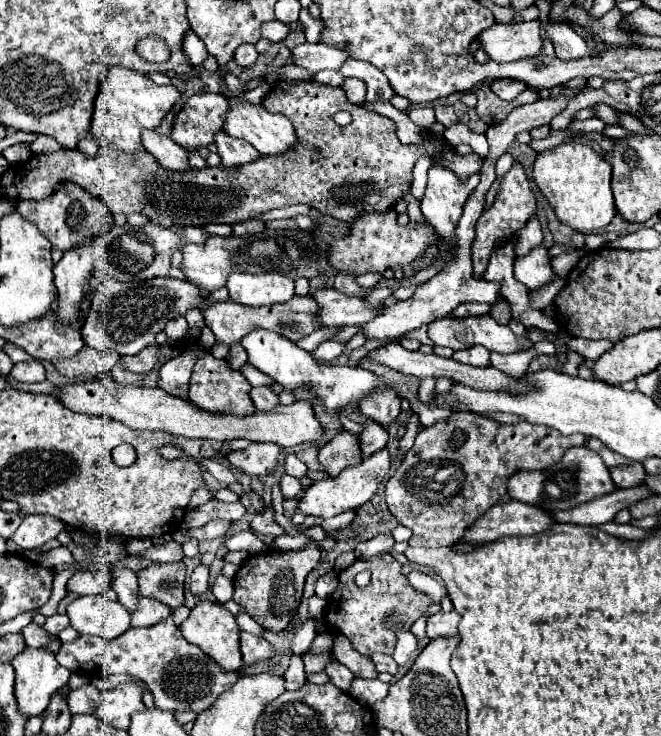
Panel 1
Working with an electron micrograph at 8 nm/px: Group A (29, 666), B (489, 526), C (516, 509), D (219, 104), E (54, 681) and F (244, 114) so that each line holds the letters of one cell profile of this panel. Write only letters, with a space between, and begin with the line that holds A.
A E
B C
D
F

